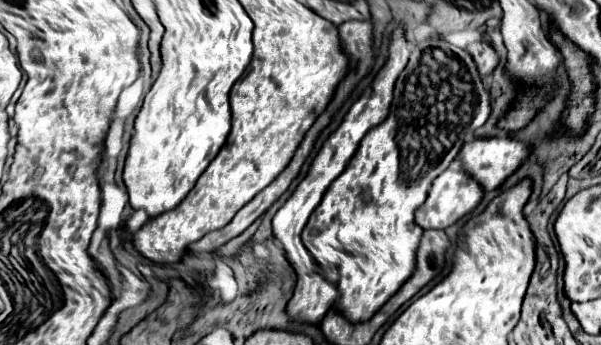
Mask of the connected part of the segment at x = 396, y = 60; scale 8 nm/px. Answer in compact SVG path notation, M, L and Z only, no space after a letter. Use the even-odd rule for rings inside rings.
M398 27L392 33L388 51L390 55L388 55L386 65L376 73L374 81L362 91L358 101L348 109L340 127L324 141L306 177L300 181L296 191L290 195L290 199L282 205L282 209L272 219L274 237L282 243L286 259L296 271L296 291L294 291L292 303L288 305L288 313L292 315L292 319L320 323L330 307L338 307L348 319L354 319L354 323L362 319L370 319L372 311L376 311L378 305L386 303L386 299L402 287L402 283L414 271L416 249L422 235L422 229L414 223L414 211L418 209L418 205L426 201L432 181L442 171L446 171L448 165L458 155L464 143L464 131L466 135L472 135L490 117L490 91L482 83L478 75L478 67L466 49L456 49L450 43L446 43L446 49L436 47L436 45L424 45L424 47L416 45L410 55L406 29ZM414 77L420 79L420 87L428 89L430 101L436 107L428 107L428 97L412 97Z

